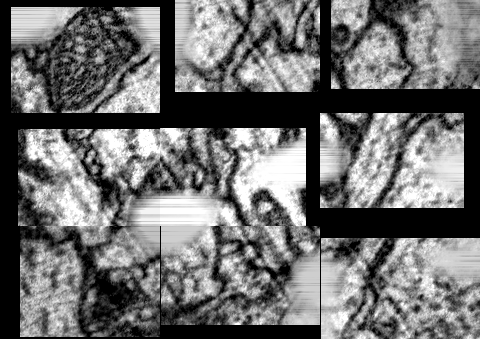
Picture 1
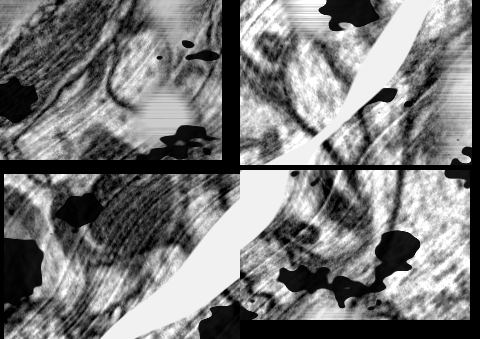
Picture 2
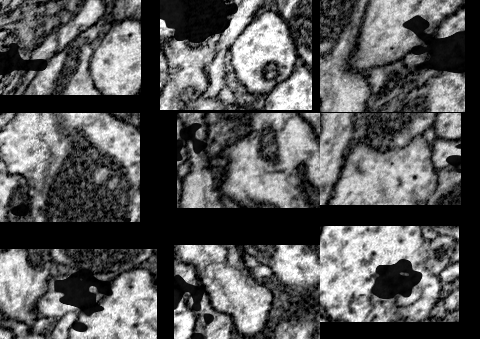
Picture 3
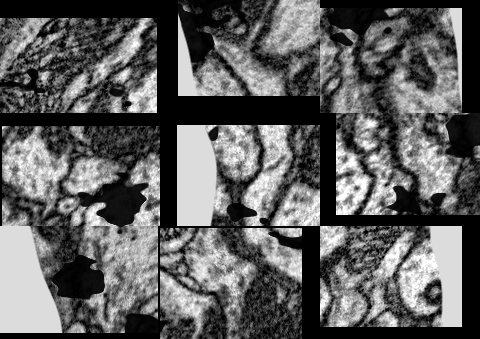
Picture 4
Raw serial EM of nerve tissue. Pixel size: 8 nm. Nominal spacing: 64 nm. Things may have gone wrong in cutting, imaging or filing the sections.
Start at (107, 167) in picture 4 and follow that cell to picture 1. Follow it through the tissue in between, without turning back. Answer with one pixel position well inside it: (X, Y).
(128, 247)

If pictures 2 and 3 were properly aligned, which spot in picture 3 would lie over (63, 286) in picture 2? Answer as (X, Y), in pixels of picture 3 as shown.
(15, 286)

